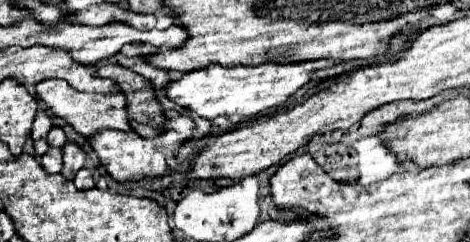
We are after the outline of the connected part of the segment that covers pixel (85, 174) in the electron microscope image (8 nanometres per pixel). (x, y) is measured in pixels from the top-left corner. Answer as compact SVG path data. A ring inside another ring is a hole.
M82 168L76 178L74 178L74 184L78 190L86 190L86 188L94 188L94 178L92 178L92 172L88 168Z

